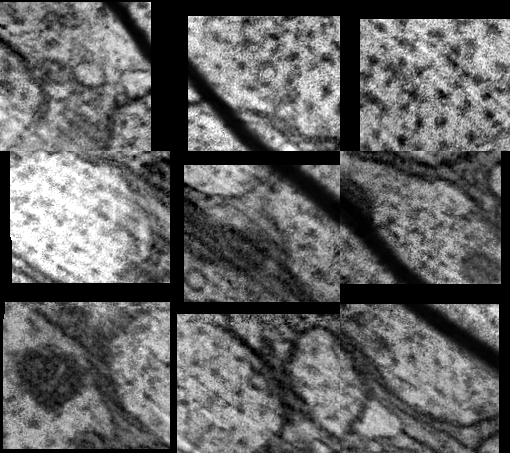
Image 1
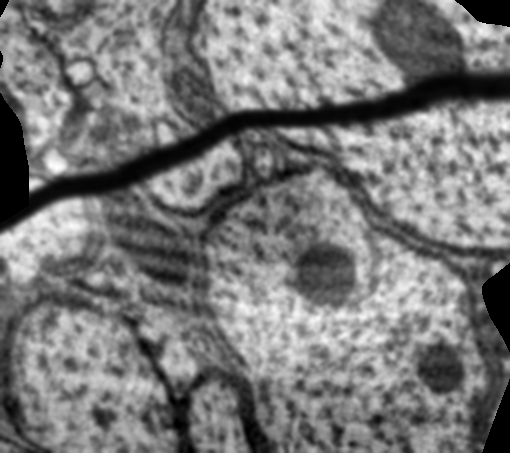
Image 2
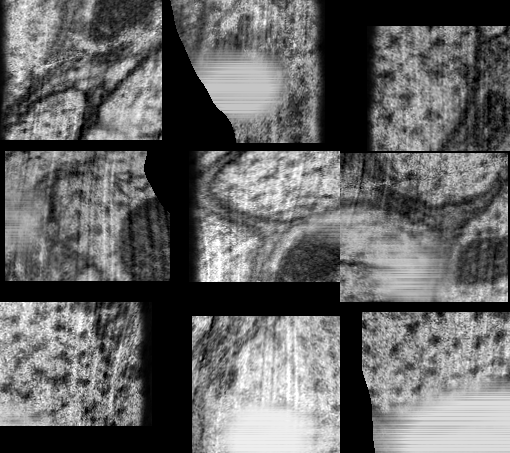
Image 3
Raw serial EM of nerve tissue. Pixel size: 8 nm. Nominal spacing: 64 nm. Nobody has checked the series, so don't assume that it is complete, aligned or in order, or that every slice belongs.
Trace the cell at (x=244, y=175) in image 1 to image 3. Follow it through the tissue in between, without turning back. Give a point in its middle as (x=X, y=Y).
(x=308, y=171)

